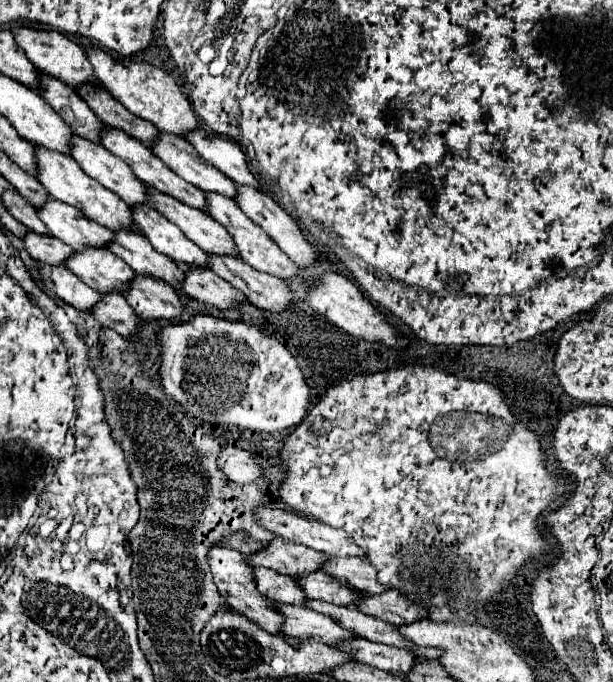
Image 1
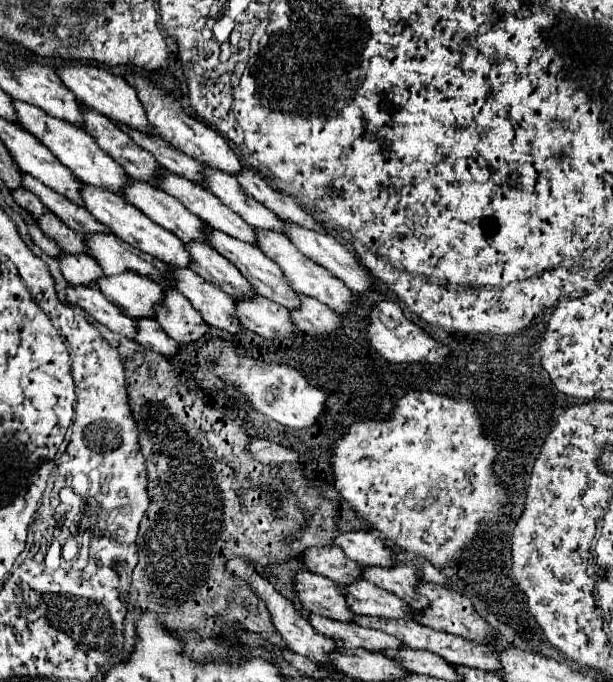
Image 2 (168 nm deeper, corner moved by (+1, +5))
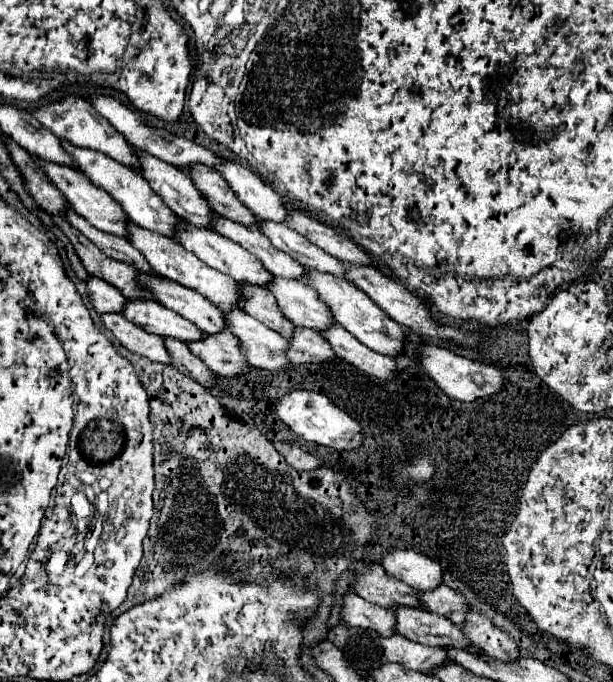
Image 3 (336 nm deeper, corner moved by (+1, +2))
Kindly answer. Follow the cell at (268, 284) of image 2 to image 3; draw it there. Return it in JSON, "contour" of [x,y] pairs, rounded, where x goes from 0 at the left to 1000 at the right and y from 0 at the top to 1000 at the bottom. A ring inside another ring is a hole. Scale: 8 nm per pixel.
{"contour":[[[447,406],[444,424],[450,441],[460,450],[460,459],[486,479],[532,485],[548,477],[548,468],[535,447],[519,435],[515,424],[493,412]]]}

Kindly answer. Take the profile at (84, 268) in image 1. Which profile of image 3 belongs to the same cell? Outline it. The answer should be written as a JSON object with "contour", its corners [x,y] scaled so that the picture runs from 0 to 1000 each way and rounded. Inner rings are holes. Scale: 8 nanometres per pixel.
{"contour":[[[209,441],[199,462],[225,479],[238,482],[241,488],[261,494],[281,494],[297,503],[333,497],[333,488],[316,474],[254,441]]]}

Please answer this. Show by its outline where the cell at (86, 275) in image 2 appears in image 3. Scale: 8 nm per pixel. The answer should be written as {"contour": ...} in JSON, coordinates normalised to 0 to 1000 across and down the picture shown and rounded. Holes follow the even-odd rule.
{"contour":[[[147,406],[140,418],[144,418],[144,435],[160,459],[199,459],[206,438],[189,421],[160,406]]]}

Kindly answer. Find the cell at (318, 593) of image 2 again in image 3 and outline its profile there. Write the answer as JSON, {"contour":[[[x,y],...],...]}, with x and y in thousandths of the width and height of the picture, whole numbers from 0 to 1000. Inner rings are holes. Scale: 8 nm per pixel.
{"contour":[[[561,872],[561,911],[568,919],[607,922],[626,934],[639,934],[646,925],[646,896],[626,893],[594,881],[584,872]]]}

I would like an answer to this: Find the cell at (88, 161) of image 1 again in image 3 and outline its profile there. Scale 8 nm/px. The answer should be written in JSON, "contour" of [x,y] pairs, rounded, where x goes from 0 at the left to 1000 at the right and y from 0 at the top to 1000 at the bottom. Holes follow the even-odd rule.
{"contour":[[[300,327],[300,336],[294,336],[290,342],[290,356],[313,368],[326,383],[333,383],[339,391],[365,400],[365,403],[375,403],[382,412],[388,415],[405,415],[405,418],[418,418],[418,421],[440,421],[444,418],[444,403],[431,394],[431,389],[411,374],[405,371],[398,362],[392,362],[388,356],[375,353],[375,350],[365,350],[359,342],[352,339],[343,339],[343,336],[320,336],[316,330],[310,327]]]}

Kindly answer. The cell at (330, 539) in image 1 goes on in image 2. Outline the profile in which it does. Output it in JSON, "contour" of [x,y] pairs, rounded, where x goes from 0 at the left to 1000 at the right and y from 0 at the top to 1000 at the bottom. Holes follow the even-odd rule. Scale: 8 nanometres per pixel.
{"contour":[[[571,777],[551,780],[542,789],[542,798],[555,801],[568,818],[587,824],[591,830],[643,830],[639,809],[630,806],[626,795],[613,780],[604,777]]]}

